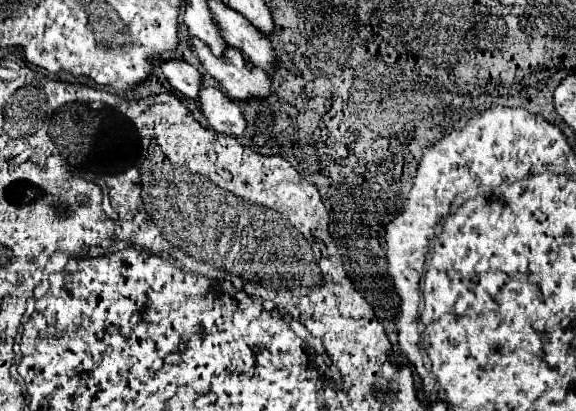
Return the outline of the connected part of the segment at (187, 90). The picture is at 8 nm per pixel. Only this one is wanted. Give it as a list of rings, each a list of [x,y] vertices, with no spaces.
[[[168,60],[160,64],[162,74],[166,76],[166,80],[186,98],[190,100],[198,100],[200,94],[200,86],[202,86],[202,74],[190,66],[190,64],[182,64],[176,60]]]

